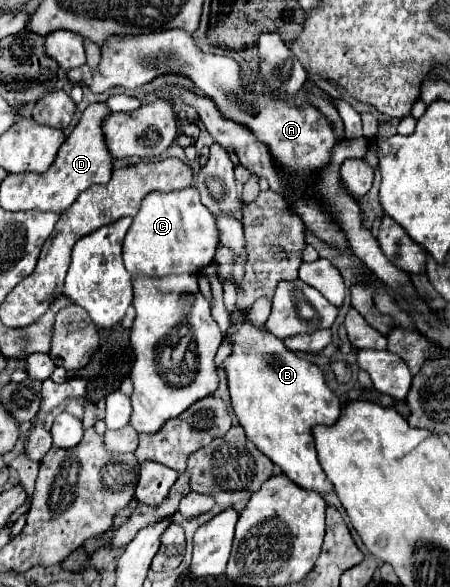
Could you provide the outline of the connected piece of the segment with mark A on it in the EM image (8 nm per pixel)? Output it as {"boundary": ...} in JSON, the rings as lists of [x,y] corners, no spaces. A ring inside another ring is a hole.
{"boundary":[[[163,31],[155,35],[143,35],[141,39],[113,39],[105,45],[105,49],[101,49],[101,63],[95,71],[83,65],[71,69],[67,77],[73,83],[85,83],[95,93],[103,93],[117,85],[123,89],[137,89],[163,73],[181,73],[191,77],[203,95],[209,95],[215,101],[225,117],[247,125],[257,135],[257,139],[269,147],[273,159],[285,167],[295,181],[307,183],[307,179],[311,179],[321,169],[321,165],[327,163],[331,149],[337,143],[327,119],[315,107],[301,107],[285,99],[273,99],[269,95],[245,95],[239,81],[239,65],[229,57],[201,53],[193,37],[185,31]]]}

